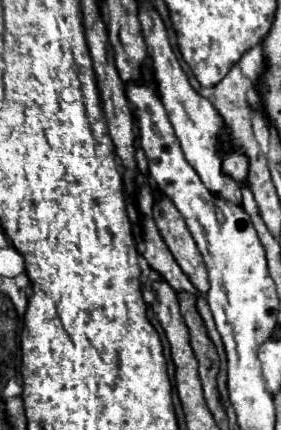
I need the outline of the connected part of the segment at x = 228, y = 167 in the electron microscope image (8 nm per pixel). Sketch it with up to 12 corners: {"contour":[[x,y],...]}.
{"contour":[[232,150],[224,156],[224,172],[242,182],[248,160]]}

